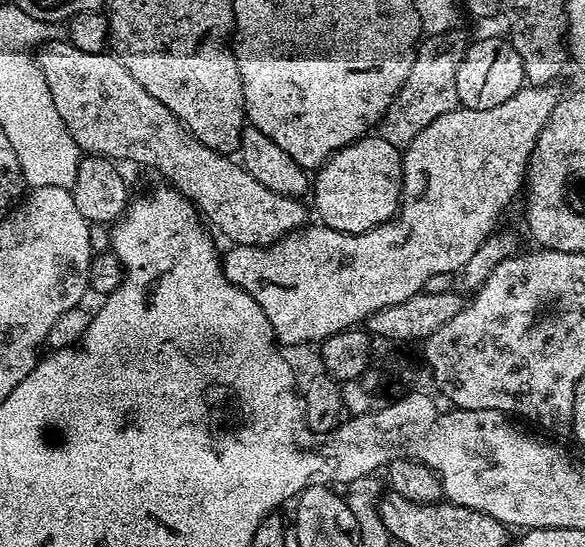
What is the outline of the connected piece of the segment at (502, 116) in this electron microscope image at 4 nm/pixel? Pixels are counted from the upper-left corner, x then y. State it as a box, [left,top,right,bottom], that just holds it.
[222,84,562,346]

